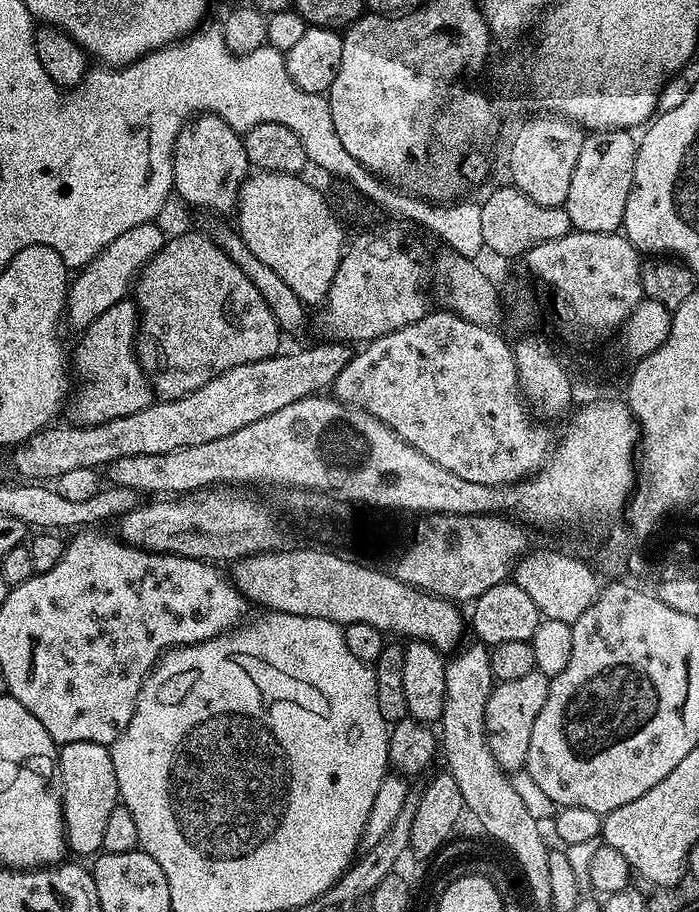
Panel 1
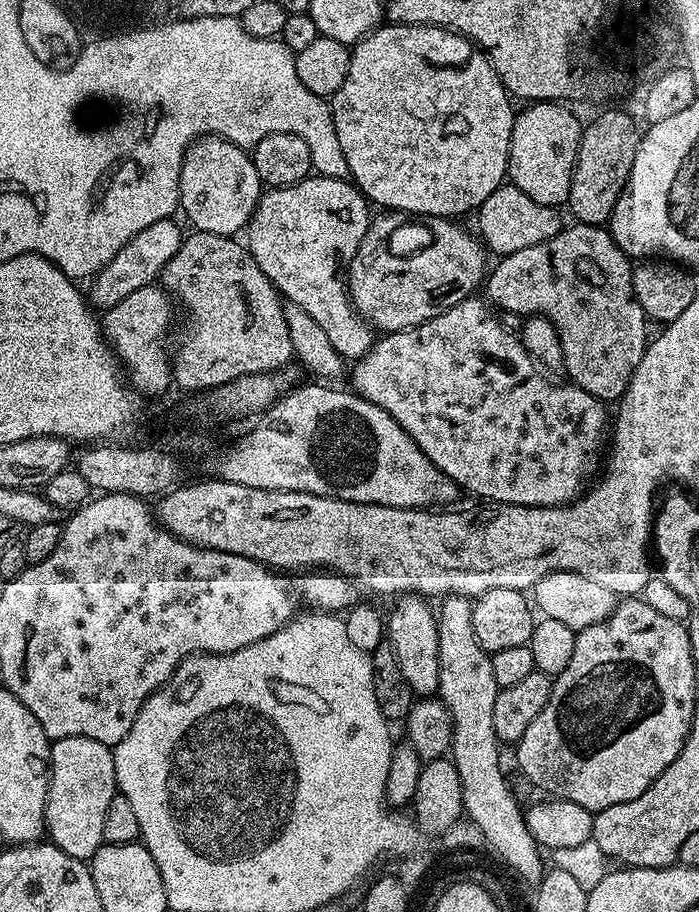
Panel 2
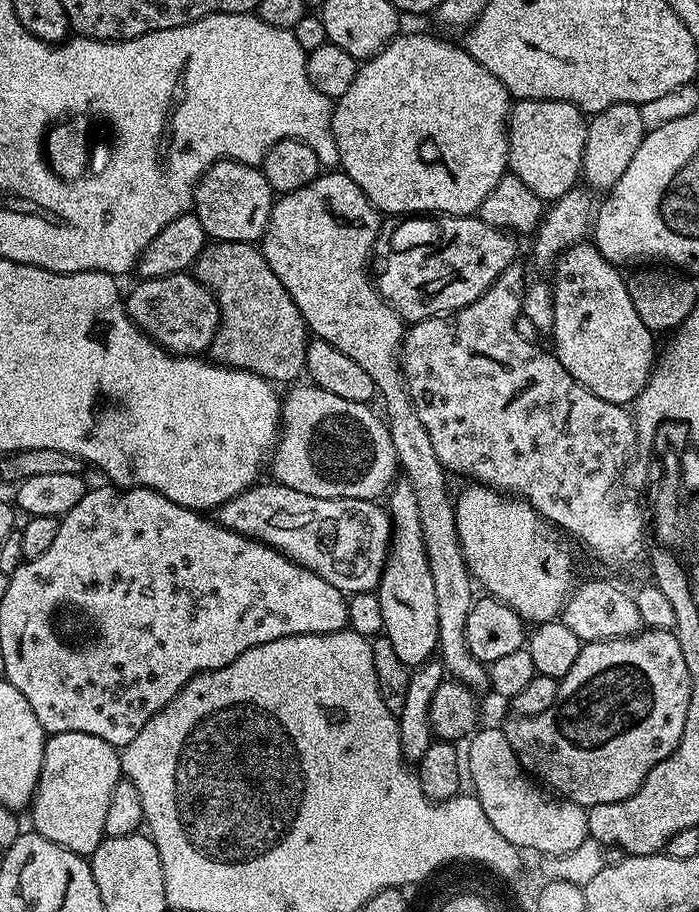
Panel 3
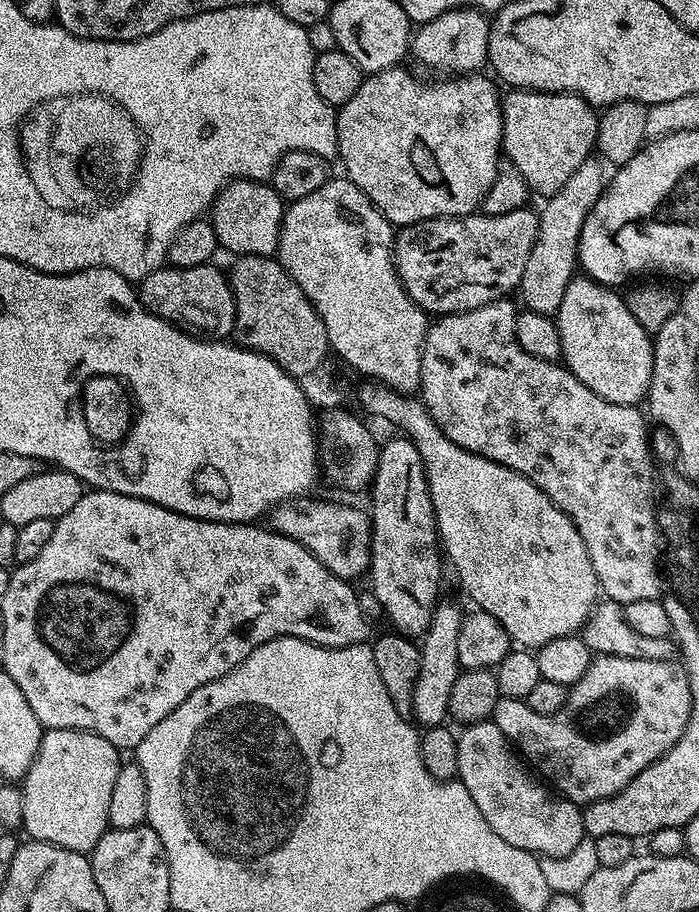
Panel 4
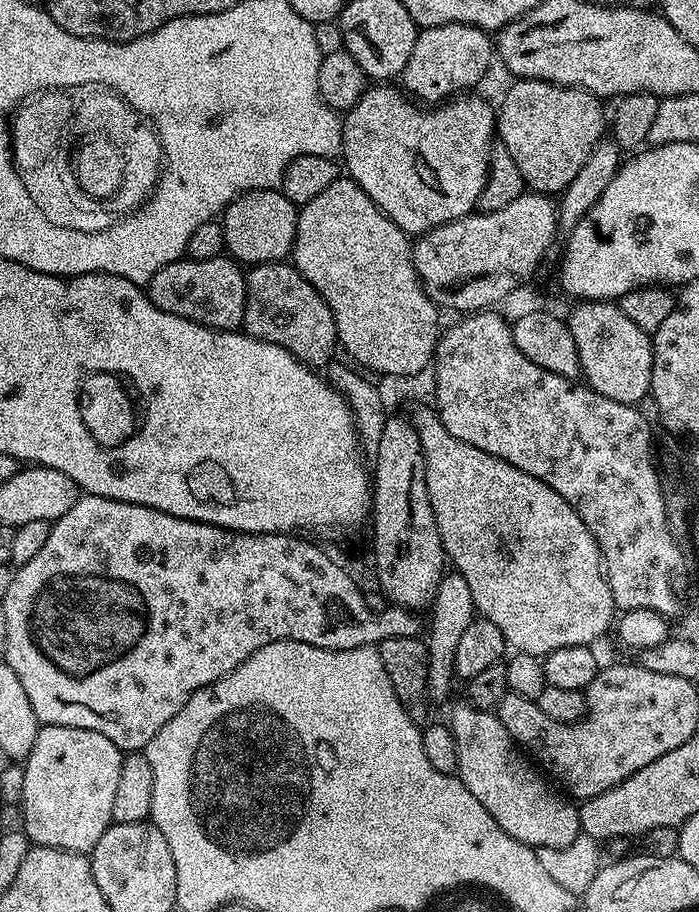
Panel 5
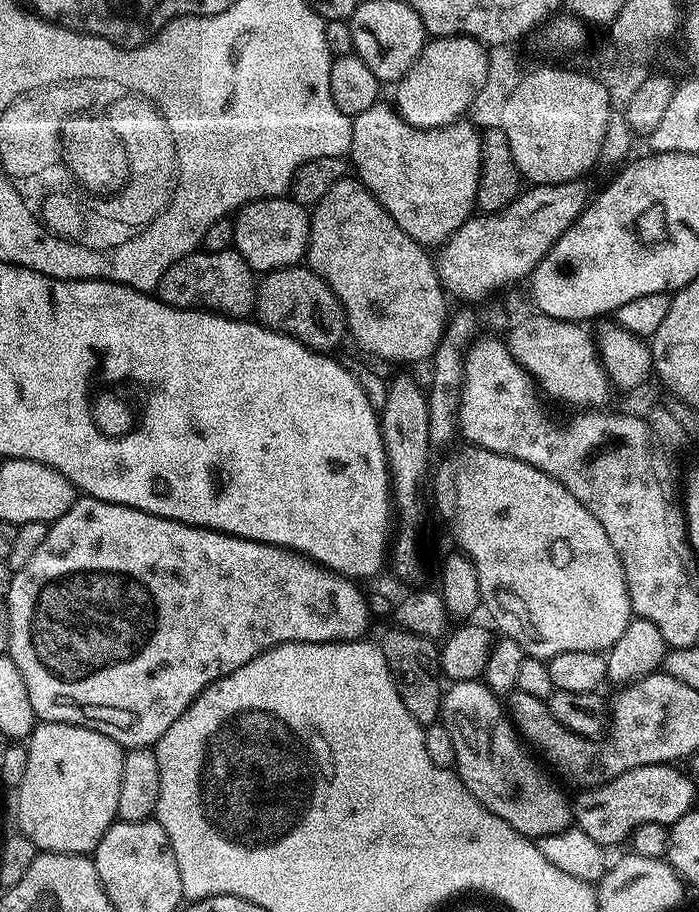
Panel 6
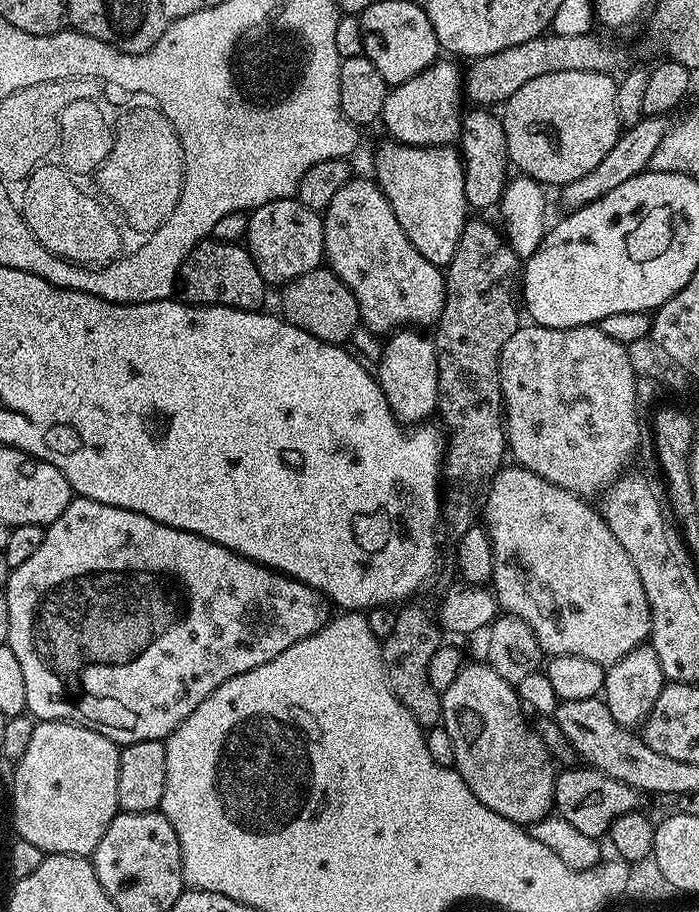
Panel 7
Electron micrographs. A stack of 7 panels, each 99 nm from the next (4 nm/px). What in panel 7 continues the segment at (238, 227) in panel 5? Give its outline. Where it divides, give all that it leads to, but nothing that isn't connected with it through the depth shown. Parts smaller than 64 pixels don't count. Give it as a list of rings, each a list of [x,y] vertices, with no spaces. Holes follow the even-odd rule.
[[[299,198],[266,202],[251,209],[246,247],[254,258],[254,266],[258,266],[258,274],[262,274],[265,285],[289,284],[299,276],[315,272],[325,263],[324,221],[321,213],[307,208]]]

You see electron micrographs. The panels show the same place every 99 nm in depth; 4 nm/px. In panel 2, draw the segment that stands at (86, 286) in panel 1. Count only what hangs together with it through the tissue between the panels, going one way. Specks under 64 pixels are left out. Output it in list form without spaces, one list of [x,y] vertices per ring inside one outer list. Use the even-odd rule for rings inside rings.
[[[169,218],[154,222],[154,226],[146,226],[146,230],[134,234],[134,238],[130,238],[130,242],[126,242],[126,246],[122,246],[114,258],[110,258],[102,271],[91,277],[92,289],[87,289],[86,296],[93,309],[107,310],[118,306],[118,302],[125,300],[129,294],[134,294],[134,290],[142,290],[142,286],[156,284],[161,279],[163,268],[178,254],[182,241],[182,231],[176,222]]]

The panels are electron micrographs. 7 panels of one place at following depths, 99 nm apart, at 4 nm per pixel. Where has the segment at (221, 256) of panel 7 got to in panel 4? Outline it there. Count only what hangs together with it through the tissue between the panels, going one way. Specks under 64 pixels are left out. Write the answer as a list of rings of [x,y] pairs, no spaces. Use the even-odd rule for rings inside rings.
[[[209,262],[202,266],[173,268],[165,266],[139,281],[138,295],[145,308],[155,316],[169,320],[177,328],[197,337],[220,342],[233,335],[236,327],[236,304],[229,277]]]

